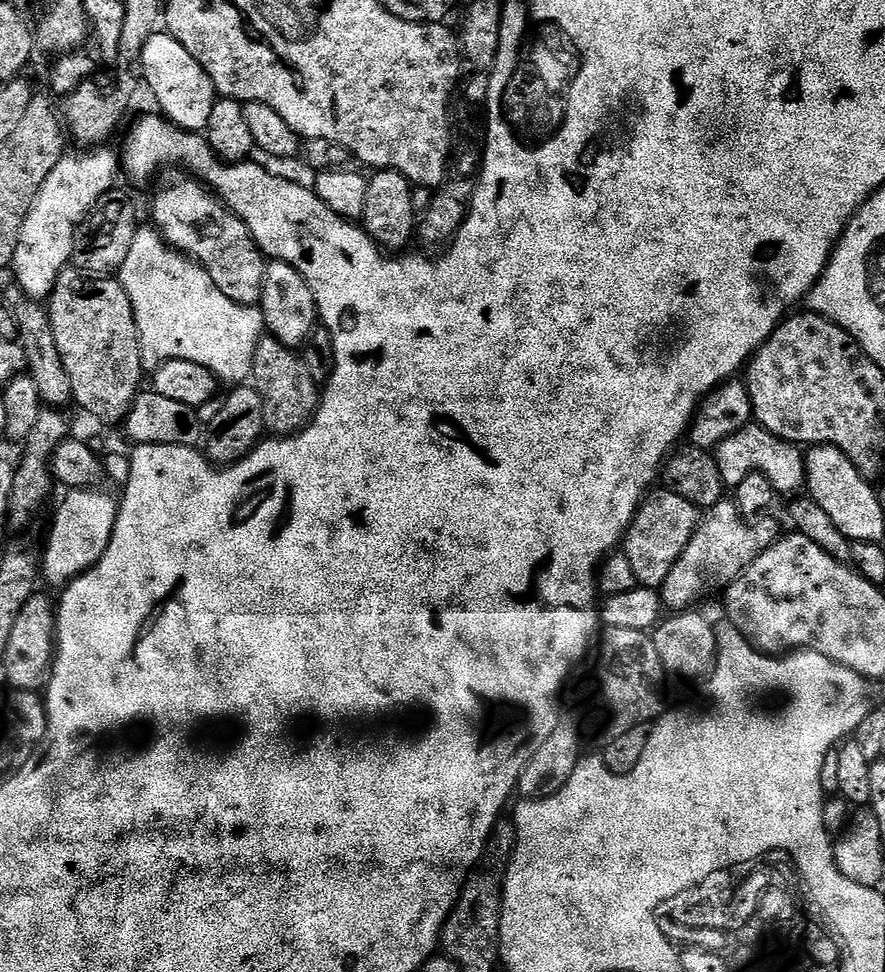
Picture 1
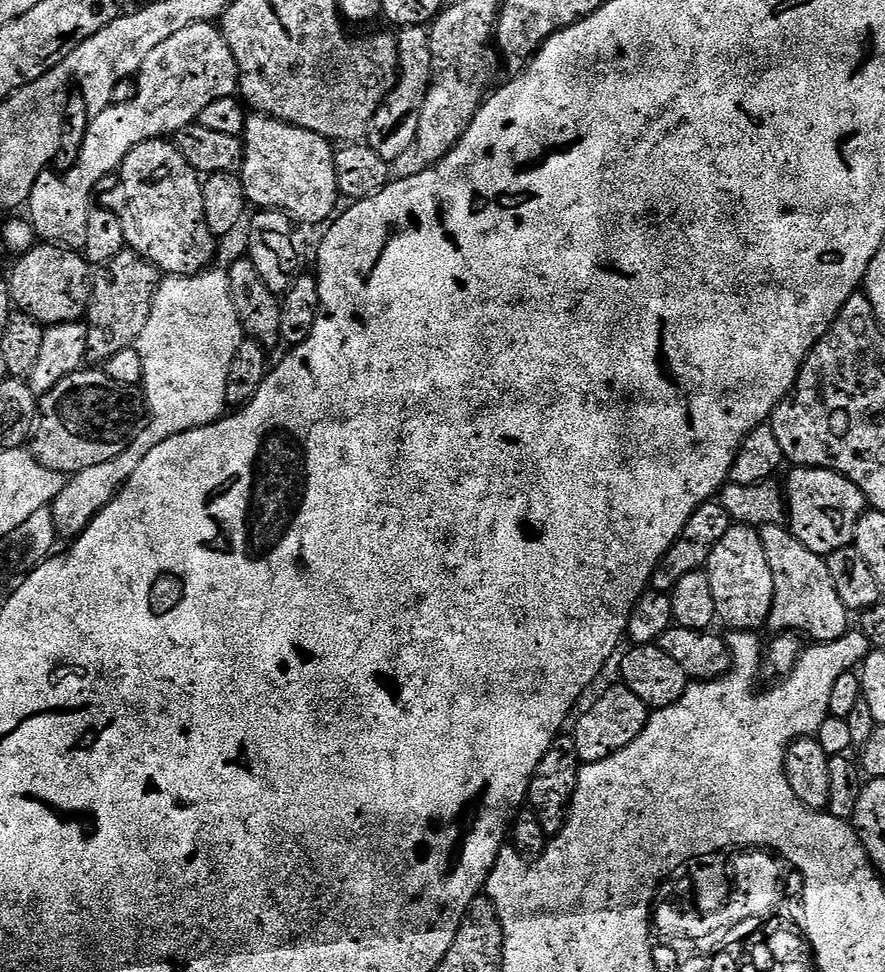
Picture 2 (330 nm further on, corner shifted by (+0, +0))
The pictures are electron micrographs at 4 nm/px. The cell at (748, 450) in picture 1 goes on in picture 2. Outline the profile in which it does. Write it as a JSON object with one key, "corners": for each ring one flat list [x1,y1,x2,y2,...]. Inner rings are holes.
{"corners":[[796,466,791,471,783,489,788,502,786,524,794,538,798,538,806,550,814,550,814,554,825,558,834,550,853,547,856,527,866,510,862,490,858,490,858,486,842,473,832,472,829,468]]}

